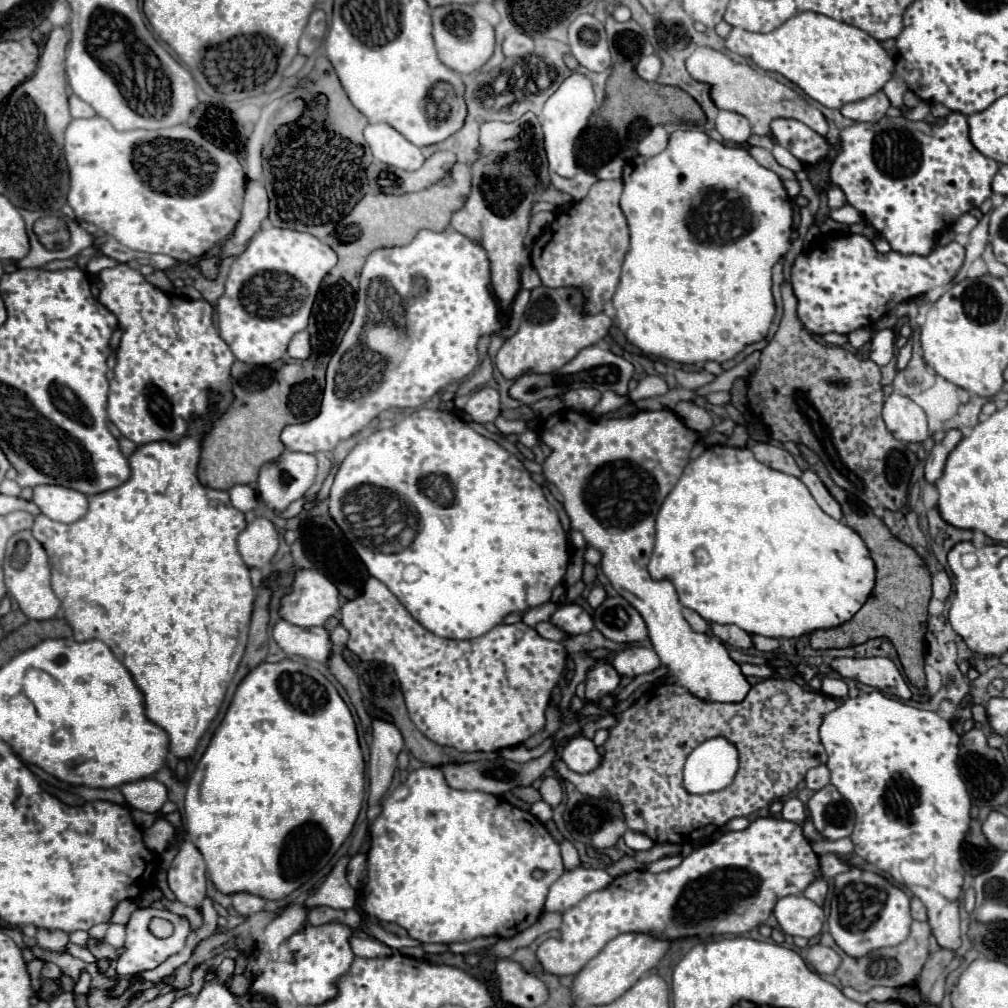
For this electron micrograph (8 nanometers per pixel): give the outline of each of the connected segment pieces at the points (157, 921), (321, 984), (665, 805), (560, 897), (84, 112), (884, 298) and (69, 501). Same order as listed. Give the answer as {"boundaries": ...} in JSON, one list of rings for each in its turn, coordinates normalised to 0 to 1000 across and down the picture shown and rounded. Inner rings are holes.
{"boundaries":[[[[153,911],[151,915],[149,915],[149,923],[157,929],[157,931],[167,931],[169,929],[169,917],[165,915],[165,913],[161,913],[161,911]]],[[[333,915],[315,921],[302,917],[278,938],[272,962],[264,968],[258,968],[260,974],[254,974],[252,980],[268,980],[272,988],[290,988],[292,996],[319,996],[331,990],[335,984],[335,968],[339,968],[351,952],[351,946],[345,937],[347,929],[349,923]]],[[[764,673],[764,675],[758,675],[758,677],[752,677],[746,681],[746,685],[742,687],[740,694],[736,694],[734,698],[700,698],[698,694],[692,694],[690,690],[687,690],[685,687],[681,687],[681,683],[677,683],[675,679],[657,679],[657,681],[651,681],[647,683],[645,687],[641,687],[639,690],[635,690],[625,702],[621,702],[619,706],[611,708],[611,718],[607,722],[603,722],[603,734],[599,736],[599,750],[597,750],[597,756],[591,764],[583,766],[583,768],[571,768],[571,766],[563,766],[563,762],[560,760],[560,756],[554,756],[552,758],[552,764],[556,766],[556,770],[560,774],[565,774],[573,786],[577,786],[579,790],[585,790],[585,792],[601,792],[601,794],[607,794],[607,796],[613,796],[617,800],[617,808],[619,808],[619,813],[621,813],[621,819],[629,825],[635,825],[635,827],[641,827],[645,833],[649,835],[669,835],[669,837],[687,837],[687,835],[692,835],[704,827],[708,827],[714,819],[718,819],[722,813],[730,812],[730,810],[744,810],[752,804],[756,804],[758,800],[762,800],[766,794],[770,792],[776,792],[776,790],[782,790],[800,770],[800,766],[804,762],[808,762],[808,758],[819,758],[819,746],[817,746],[817,740],[813,736],[813,730],[812,730],[812,724],[815,720],[815,714],[821,706],[829,704],[831,702],[831,696],[815,687],[808,687],[808,685],[798,685],[794,679],[790,679],[788,675],[776,675],[776,673]],[[770,685],[778,685],[782,690],[784,690],[784,696],[776,702],[776,704],[770,704],[764,700],[764,690],[770,687]],[[708,730],[718,730],[722,732],[734,746],[734,762],[732,762],[732,768],[728,772],[728,776],[718,782],[716,786],[706,786],[706,788],[683,788],[679,782],[677,782],[677,762],[679,762],[679,754],[681,750],[698,734],[702,732],[708,732]]],[[[567,861],[562,863],[544,885],[544,893],[540,897],[540,905],[562,905],[569,897],[573,897],[581,887],[601,881],[607,875],[603,865],[593,865],[587,861]]],[[[65,73],[65,95],[67,95],[67,111],[69,111],[69,121],[71,119],[85,119],[85,117],[91,117],[91,115],[97,115],[93,107],[89,107],[89,103],[85,103],[83,99],[79,99],[71,87],[69,87],[69,81],[67,81],[67,73]]],[[[841,232],[815,238],[810,246],[792,252],[786,264],[784,282],[792,298],[792,315],[806,331],[843,331],[851,325],[867,323],[891,302],[919,292],[929,284],[942,282],[954,262],[956,244],[950,240],[929,244],[921,254],[897,254],[887,248],[873,252],[859,234]]],[[[36,482],[32,498],[44,512],[56,518],[73,518],[85,510],[87,492],[65,482]]]]}

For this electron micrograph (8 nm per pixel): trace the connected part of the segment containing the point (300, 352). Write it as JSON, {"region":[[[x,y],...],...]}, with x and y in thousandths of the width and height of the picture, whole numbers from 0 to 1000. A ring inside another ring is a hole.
{"region":[[[296,329],[296,331],[288,337],[288,341],[286,341],[286,353],[288,353],[288,355],[298,355],[298,357],[302,357],[302,355],[306,355],[306,351],[308,351],[306,329]]]}

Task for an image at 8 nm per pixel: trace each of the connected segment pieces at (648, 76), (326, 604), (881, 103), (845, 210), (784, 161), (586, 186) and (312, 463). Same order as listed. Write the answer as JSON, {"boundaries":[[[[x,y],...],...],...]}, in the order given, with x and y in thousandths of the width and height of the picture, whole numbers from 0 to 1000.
{"boundaries":[[[[645,54],[645,56],[637,56],[637,58],[635,58],[635,62],[633,62],[633,65],[631,65],[631,71],[633,71],[633,75],[635,75],[637,79],[643,79],[643,81],[645,81],[645,79],[651,79],[651,77],[653,77],[655,67],[657,67],[655,58],[649,56],[649,54]]],[[[294,563],[290,585],[278,595],[278,613],[294,621],[319,621],[337,603],[335,583],[315,565]]],[[[873,89],[861,97],[839,103],[833,111],[839,117],[849,119],[849,121],[871,121],[879,113],[881,107],[883,107],[883,101],[881,101],[879,93]]],[[[839,202],[835,206],[829,206],[829,208],[823,208],[823,216],[833,220],[833,222],[841,222],[841,224],[849,222],[849,220],[855,220],[855,212],[843,202]]],[[[768,145],[768,149],[766,149],[766,153],[768,153],[768,157],[770,157],[770,161],[774,163],[774,165],[778,165],[778,167],[784,167],[784,169],[788,169],[788,171],[792,171],[792,169],[796,169],[796,163],[780,149],[780,147],[776,147],[776,145]]],[[[546,173],[546,185],[554,190],[565,192],[569,198],[577,198],[589,181],[591,181],[591,175],[587,175],[587,173],[573,173],[565,179],[556,177],[554,173]]],[[[282,448],[276,456],[266,458],[260,462],[258,466],[258,474],[256,474],[256,488],[260,498],[264,500],[264,504],[280,508],[284,506],[292,496],[300,494],[304,490],[304,486],[310,482],[313,474],[313,452],[312,450],[302,450],[302,448]]]]}

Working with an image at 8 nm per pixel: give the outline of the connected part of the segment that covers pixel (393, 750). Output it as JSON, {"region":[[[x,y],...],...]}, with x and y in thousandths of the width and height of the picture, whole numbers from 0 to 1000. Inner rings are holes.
{"region":[[[369,714],[369,738],[367,738],[367,762],[365,762],[365,774],[367,774],[367,802],[365,812],[371,813],[377,806],[375,794],[385,784],[391,764],[393,764],[393,752],[397,744],[401,742],[401,732],[395,726],[395,722],[389,716],[383,714]]]}

